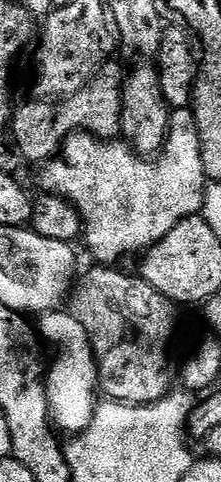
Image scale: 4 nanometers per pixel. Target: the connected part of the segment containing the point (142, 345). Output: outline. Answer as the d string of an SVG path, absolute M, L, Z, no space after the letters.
M105 264L94 265L94 270L89 270L85 275L78 277L76 279L75 285L72 287L71 293L67 298L67 312L73 319L80 324L85 333L85 338L89 343L89 348L93 352L94 358L97 360L97 365L99 367L100 373L105 374L109 377L109 383L104 383L103 390L105 390L110 399L116 400L118 402L132 402L134 404L148 404L151 402L157 402L161 398L166 398L168 394L174 393L175 386L173 386L173 378L175 370L169 367L169 337L173 334L173 310L174 307L171 305L169 299L164 298L161 293L155 288L151 288L151 284L147 284L147 280L143 280L136 273L124 274L123 271L117 270L121 268L110 268Z

